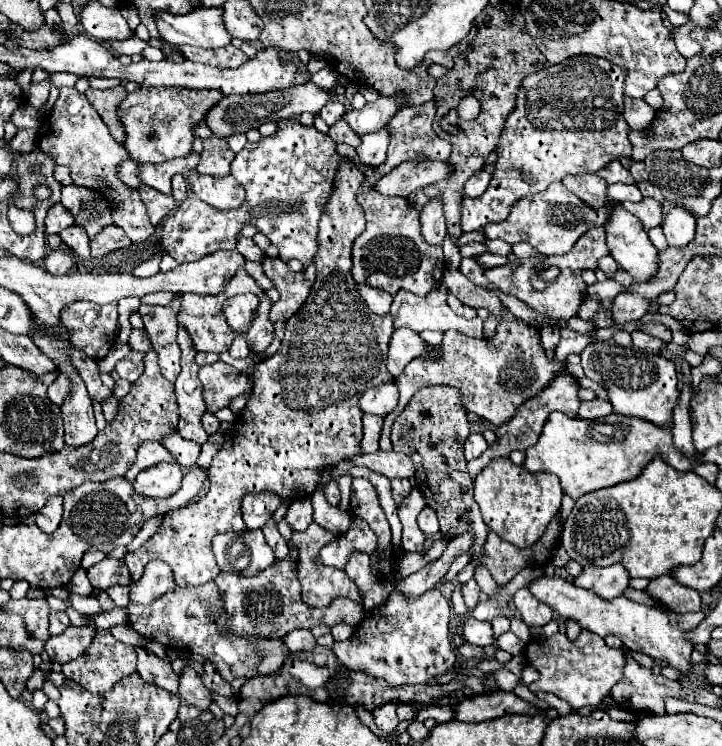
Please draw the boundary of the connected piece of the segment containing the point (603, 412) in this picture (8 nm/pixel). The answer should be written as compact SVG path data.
M594 398L590 402L582 402L578 418L602 418L602 416L608 416L610 412L612 412L612 406L608 404L608 400Z

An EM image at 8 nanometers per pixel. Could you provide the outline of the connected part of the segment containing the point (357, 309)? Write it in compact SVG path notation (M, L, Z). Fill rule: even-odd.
M344 158L344 164L340 164L340 172L336 172L336 188L332 190L332 196L328 198L328 204L324 206L324 216L320 218L320 232L318 232L318 238L320 238L320 248L312 260L312 264L316 266L316 282L312 286L312 292L308 296L308 300L300 306L300 312L294 312L288 320L286 320L286 336L282 340L282 346L280 350L272 356L272 358L264 358L262 362L258 362L254 366L254 392L250 394L248 402L246 402L246 408L238 414L236 422L224 432L224 444L222 448L218 450L218 454L214 456L212 464L210 464L210 486L208 486L208 492L204 496L200 496L198 500L194 500L192 504L186 504L182 508L176 508L176 510L170 510L166 516L164 516L164 522L160 526L160 530L156 532L154 538L150 538L140 550L136 550L134 554L126 556L124 564L128 566L130 570L130 576L132 580L140 580L144 568L148 562L152 560L164 560L170 568L172 568L172 574L174 574L174 582L178 586L200 586L204 582L210 582L218 576L220 568L216 564L216 558L214 558L214 552L212 552L212 538L218 534L218 532L240 532L244 530L244 522L242 522L242 512L240 512L240 498L248 492L264 492L264 490L270 490L270 492L276 492L276 494L282 494L284 498L306 498L314 492L314 488L318 486L320 482L320 476L318 476L318 470L320 468L326 468L326 466L334 466L342 460L350 460L352 456L360 454L360 440L362 440L362 410L358 406L358 398L360 394L366 390L366 388L372 388L372 386L380 386L384 382L392 382L394 378L390 376L390 372L386 370L386 354L388 354L388 342L390 342L390 336L394 332L394 326L392 326L392 316L378 316L374 312L370 312L370 308L364 304L362 296L356 292L356 282L350 274L350 268L352 268L352 260L350 260L350 250L352 250L352 242L364 232L364 212L360 208L360 204L356 202L356 192L362 184L364 176L362 172L352 164L350 158Z

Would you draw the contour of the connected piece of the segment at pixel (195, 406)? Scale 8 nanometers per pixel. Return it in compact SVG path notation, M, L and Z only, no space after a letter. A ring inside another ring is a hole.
M184 328L178 330L178 344L182 350L182 372L174 384L180 406L178 434L196 444L204 444L208 440L208 432L204 432L204 426L200 424L200 418L206 412L206 404L202 400L202 384L196 376L200 366L194 362L196 348Z

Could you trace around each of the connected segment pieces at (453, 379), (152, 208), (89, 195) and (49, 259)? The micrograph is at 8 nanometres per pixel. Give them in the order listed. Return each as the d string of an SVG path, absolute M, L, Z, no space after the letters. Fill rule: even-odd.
M508 310L504 312L504 318L498 324L492 338L476 340L460 332L444 332L444 338L436 348L442 352L438 358L424 354L412 360L404 368L404 372L394 380L400 392L400 402L388 416L384 416L384 428L380 432L380 450L392 450L390 426L394 418L406 408L408 400L416 394L416 388L434 386L434 384L454 386L462 392L464 408L468 412L482 416L494 426L502 426L516 414L516 410L526 400L542 392L562 370L566 370L566 362L556 362L546 358L544 348L540 344L538 328L518 320Z
M142 184L138 192L140 192L140 196L148 208L148 216L150 216L150 222L154 226L158 226L176 208L176 200L172 196L156 192L154 188L148 188L146 184Z
M62 186L62 200L60 200L74 216L76 224L82 226L88 236L98 234L102 228L112 224L110 216L110 206L104 202L104 198L82 186Z
M52 250L46 256L46 270L50 274L68 274L76 266L76 256L66 250Z

